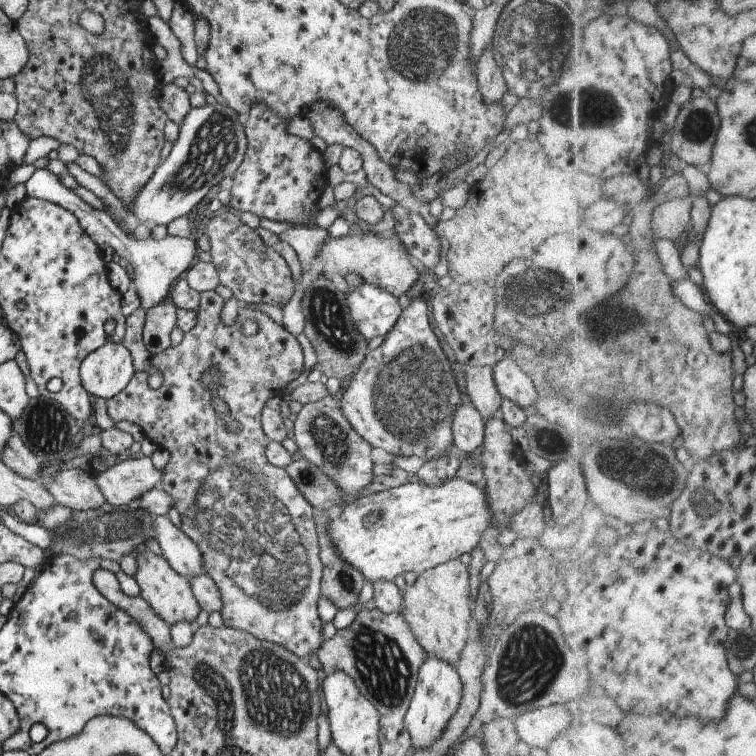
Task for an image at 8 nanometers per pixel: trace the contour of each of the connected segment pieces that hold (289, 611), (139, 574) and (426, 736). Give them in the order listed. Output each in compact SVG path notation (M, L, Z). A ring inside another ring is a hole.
M214 290L200 293L200 302L196 311L196 324L187 333L182 334L182 340L179 345L169 346L158 354L151 355L149 365L151 368L158 370L163 377L163 383L157 390L151 390L147 385L148 371L135 371L131 376L129 383L112 398L106 400L107 415L110 418L116 420L127 420L139 426L141 433L149 439L158 448L167 450L169 454L168 464L161 468L160 478L156 488L163 490L172 500L172 506L180 517L180 526L178 529L182 534L185 534L198 549L200 553L201 569L203 574L209 576L218 594L220 595L220 610L221 619L223 619L224 627L231 629L241 630L251 634L254 638L261 641L270 641L277 645L283 646L285 650L291 652L294 656L297 656L303 660L306 657L315 653L322 644L321 636L319 633L322 623L319 621L316 612L316 603L320 594L320 579L322 576L322 563L318 558L318 541L316 538L316 528L320 522L321 510L312 508L309 502L297 491L295 484L291 481L291 478L287 475L284 469L273 467L266 460L266 447L270 442L267 436L260 430L260 411L265 406L265 402L272 397L278 396L287 384L298 377L298 374L303 370L302 351L298 346L297 340L291 334L288 334L281 326L275 324L266 314L258 310L250 310L249 308L239 307L237 310L237 318L231 326L225 326L221 323L219 314L224 301L221 296L215 294ZM251 319L258 325L258 330L253 336L243 336L239 331L240 324L246 320ZM216 369L218 375L218 384L214 389L218 396L221 397L223 403L227 405L229 413L234 422L237 422L240 431L228 432L224 422L215 416L210 404L211 390L207 389L202 384L203 374Z
M148 549L136 556L137 570L132 578L135 580L139 590L139 597L150 605L151 611L158 615L158 618L171 626L177 622L186 621L195 627L193 619L199 612L198 603L193 598L190 592L190 585L188 580L183 576L176 574L169 564L162 558L161 555L155 555Z
M425 654L418 669L413 695L404 715L404 726L415 749L429 747L441 734L448 719L455 713L462 694L462 685L453 665Z

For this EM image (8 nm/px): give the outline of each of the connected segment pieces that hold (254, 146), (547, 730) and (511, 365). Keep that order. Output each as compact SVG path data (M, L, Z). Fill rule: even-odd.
M261 102L256 103L251 106L249 110L249 114L247 114L247 120L245 120L245 124L243 124L242 128L244 131L244 136L246 139L246 150L242 157L242 162L239 164L239 167L234 171L233 186L231 186L230 198L229 198L229 207L239 210L239 212L249 212L254 214L258 219L265 218L271 221L285 221L292 222L295 224L301 224L297 226L303 226L303 223L309 228L313 227L314 224L314 205L318 196L321 194L322 190L327 185L326 178L326 169L323 166L323 161L321 158L321 153L314 150L305 139L301 139L292 135L286 134L286 122L287 119L279 119L273 112L270 112Z
M547 705L531 712L523 712L511 721L519 738L525 740L529 746L537 748L545 746L546 742L549 742L549 736L563 732L563 728L567 726L563 716L565 716L563 706Z
M505 357L491 368L494 386L502 398L514 402L524 410L529 409L537 400L538 395L530 377L515 362Z

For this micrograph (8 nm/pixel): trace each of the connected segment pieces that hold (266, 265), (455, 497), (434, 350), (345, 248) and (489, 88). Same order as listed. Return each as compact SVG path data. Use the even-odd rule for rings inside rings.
M223 213L218 218L210 218L200 233L209 240L210 264L217 274L218 284L227 287L237 302L268 304L279 308L285 305L294 290L290 270L283 258L271 247L265 246L254 230L242 224L235 214Z
M453 476L437 485L411 482L368 496L359 496L345 504L337 518L329 520L326 532L339 557L350 563L364 577L365 583L372 584L374 581L392 582L395 576L403 572L419 575L426 569L470 553L478 546L481 534L490 526L492 513L483 486Z
M422 298L411 300L409 306L401 310L383 342L366 354L357 372L347 379L349 384L341 394L338 405L351 429L370 448L381 448L394 456L415 455L429 461L443 455L453 446L450 423L454 406L459 405L459 396L448 361L429 327L426 312Z
M391 232L382 235L354 233L353 237L345 235L340 238L333 238L328 234L318 253L323 259L323 269L319 276L330 280L331 274L338 274L340 277L351 273L358 274L365 283L380 287L398 298L405 294L416 280L424 279L411 266L406 256L407 252L399 248L399 243L396 235Z
M488 47L484 54L474 64L476 88L483 105L500 102L501 96L506 92L505 78L497 63L494 62L493 48Z

